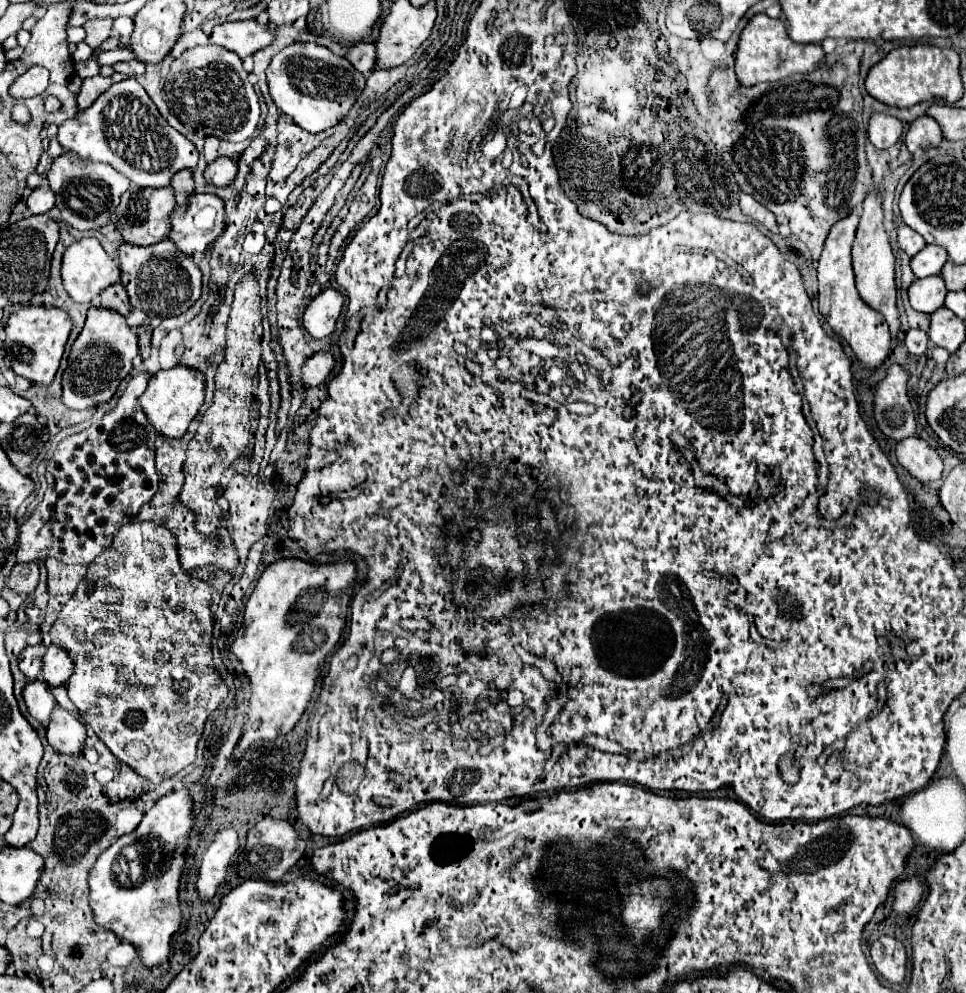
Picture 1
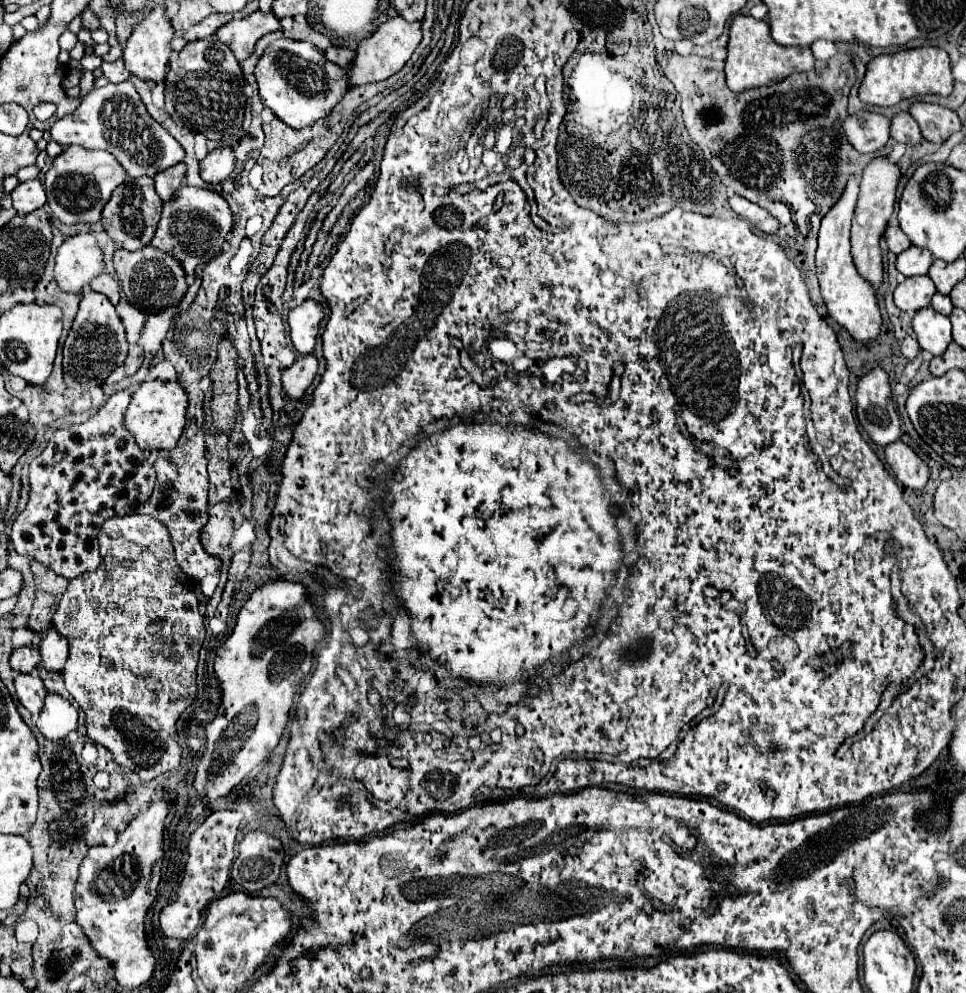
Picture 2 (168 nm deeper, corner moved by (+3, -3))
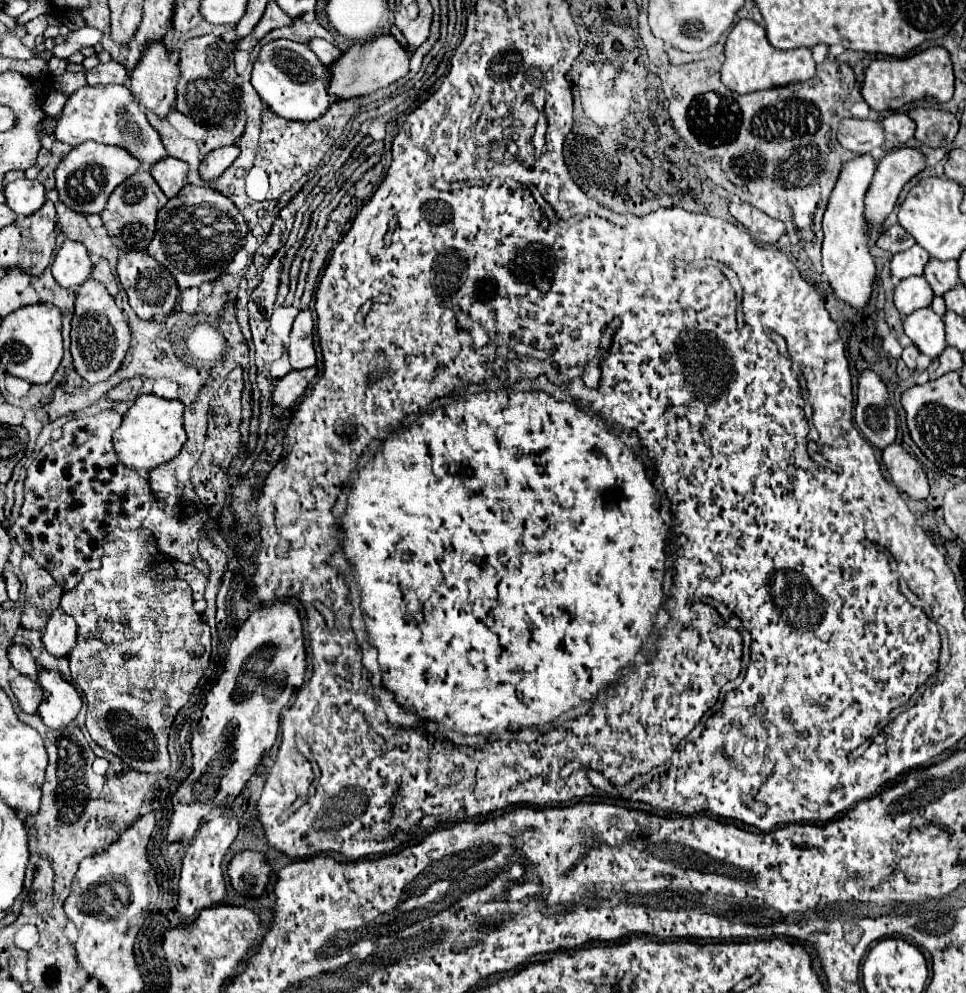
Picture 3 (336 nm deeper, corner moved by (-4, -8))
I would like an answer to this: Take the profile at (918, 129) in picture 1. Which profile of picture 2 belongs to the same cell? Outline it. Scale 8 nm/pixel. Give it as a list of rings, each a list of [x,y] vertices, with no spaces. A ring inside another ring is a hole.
[[[899,112],[891,118],[889,134],[895,142],[903,142],[903,144],[917,144],[923,138],[917,128],[917,122],[909,116],[909,112]]]

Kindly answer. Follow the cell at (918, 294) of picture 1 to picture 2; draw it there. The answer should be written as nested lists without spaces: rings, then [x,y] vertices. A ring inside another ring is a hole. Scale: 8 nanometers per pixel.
[[[929,276],[905,278],[901,284],[897,284],[893,292],[895,306],[907,314],[913,314],[919,308],[929,306],[935,292],[937,290],[933,288],[933,280],[929,280]]]

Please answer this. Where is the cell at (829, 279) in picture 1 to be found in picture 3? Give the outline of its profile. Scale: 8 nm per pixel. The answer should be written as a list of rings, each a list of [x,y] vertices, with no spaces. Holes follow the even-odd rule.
[[[858,155],[848,161],[838,177],[838,183],[830,195],[828,209],[824,213],[824,243],[822,243],[822,265],[828,283],[834,289],[834,297],[844,301],[854,311],[862,313],[872,297],[872,285],[876,279],[876,265],[866,245],[864,235],[864,195],[870,187],[876,161],[872,155]]]

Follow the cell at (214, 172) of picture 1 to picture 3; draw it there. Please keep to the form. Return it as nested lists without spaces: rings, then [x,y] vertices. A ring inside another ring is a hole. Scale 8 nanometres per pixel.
[[[230,145],[230,147],[220,147],[220,149],[214,149],[210,151],[202,163],[200,163],[200,177],[204,181],[214,181],[218,179],[238,157],[238,147],[236,145]]]

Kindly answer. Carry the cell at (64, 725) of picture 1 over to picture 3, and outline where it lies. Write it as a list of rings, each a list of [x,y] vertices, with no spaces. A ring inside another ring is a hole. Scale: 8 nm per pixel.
[[[42,671],[38,683],[44,689],[44,699],[38,707],[42,723],[50,729],[66,729],[82,707],[80,695],[68,681],[52,671]]]

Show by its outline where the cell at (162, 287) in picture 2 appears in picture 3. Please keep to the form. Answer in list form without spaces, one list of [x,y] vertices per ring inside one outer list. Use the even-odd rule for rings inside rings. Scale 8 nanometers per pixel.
[[[130,251],[122,255],[118,261],[118,277],[124,291],[128,293],[130,307],[140,319],[152,319],[154,315],[168,315],[170,311],[174,311],[180,295],[176,279],[156,259],[148,257],[146,251]]]

